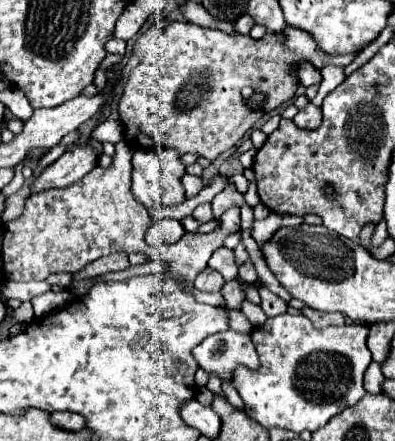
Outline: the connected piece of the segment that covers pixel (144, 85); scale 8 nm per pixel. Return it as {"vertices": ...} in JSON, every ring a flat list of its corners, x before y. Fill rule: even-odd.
{"vertices":[[172,22,168,24,154,50,146,50,142,62,132,70,128,84,124,88,124,94,118,104,120,120,124,124,124,140,134,150,154,150,158,146,172,146,180,154,196,152,198,156,204,156,208,160,216,160,218,154,230,150,236,146,244,134,264,116,264,110,270,114,276,108,280,108,284,102,292,100,296,96,300,78,298,70,302,62,310,62,314,68,322,70,328,64,334,66,348,66,356,54,350,56,338,56,338,54,326,54,318,44,314,44,314,38,308,32,302,32,300,28,286,26,282,34,266,34,260,40,250,38,248,34,224,34,220,30,202,28,196,24,182,24],[242,90,258,90,266,94,264,110,252,112,246,106,246,100,242,96]]}

